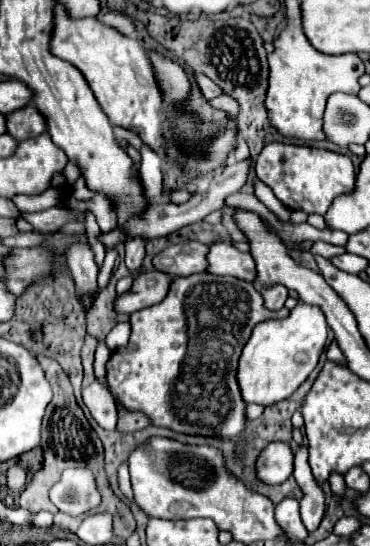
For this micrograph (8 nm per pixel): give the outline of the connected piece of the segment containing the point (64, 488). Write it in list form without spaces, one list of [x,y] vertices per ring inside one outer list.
[[[88,468],[64,470],[60,482],[50,488],[50,500],[58,510],[70,516],[80,516],[94,510],[100,504],[94,474],[88,472]]]

